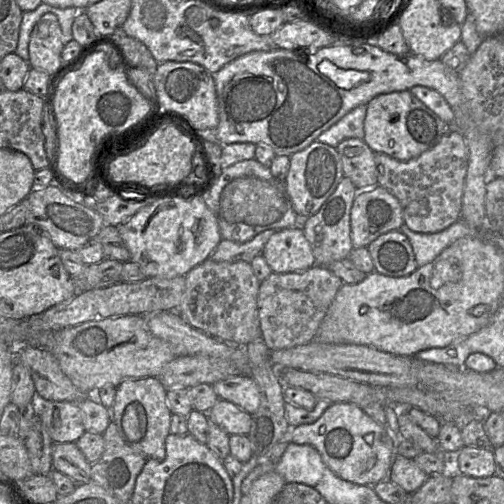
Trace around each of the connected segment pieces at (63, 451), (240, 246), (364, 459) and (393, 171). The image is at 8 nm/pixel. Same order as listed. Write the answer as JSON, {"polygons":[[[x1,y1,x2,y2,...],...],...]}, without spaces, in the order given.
{"polygons":[[[74,442,53,443,52,467,70,477,76,484,91,481,92,464]],[[268,229,262,231,246,242,222,239,209,258,214,261,251,262,254,257,262,254,265,244,275,231,277,230]],[[332,403,312,424,291,428,289,440,299,445,310,445,321,455,329,469,343,480,364,486,374,486,389,478,396,456,398,441,362,408,354,403]],[[450,129,434,147,416,158,399,161,386,154,375,153,375,163,378,185,398,199,404,223,410,230,436,233,460,219,468,149,463,135,458,130]]]}

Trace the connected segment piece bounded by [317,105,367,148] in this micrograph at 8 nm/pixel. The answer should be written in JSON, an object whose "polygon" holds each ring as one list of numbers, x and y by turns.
{"polygon":[[366,105,355,107,334,125,322,132,317,140,335,148,344,139,357,138,363,140,366,110]]}

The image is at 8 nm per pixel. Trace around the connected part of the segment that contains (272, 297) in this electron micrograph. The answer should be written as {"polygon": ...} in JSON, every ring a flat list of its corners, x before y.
{"polygon":[[314,266,296,272,272,272,260,283,258,315,263,337,270,351,287,349,313,341,343,281,327,266]]}

